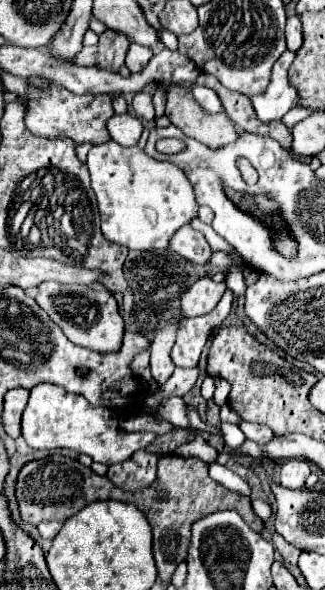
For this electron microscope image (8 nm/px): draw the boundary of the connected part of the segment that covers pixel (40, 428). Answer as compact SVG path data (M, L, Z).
M38 384L30 390L30 400L22 416L22 436L34 450L68 448L80 454L88 454L94 462L108 466L128 460L136 450L146 448L154 440L152 432L134 432L120 436L116 416L110 410L90 406L80 394L70 394L56 384Z

